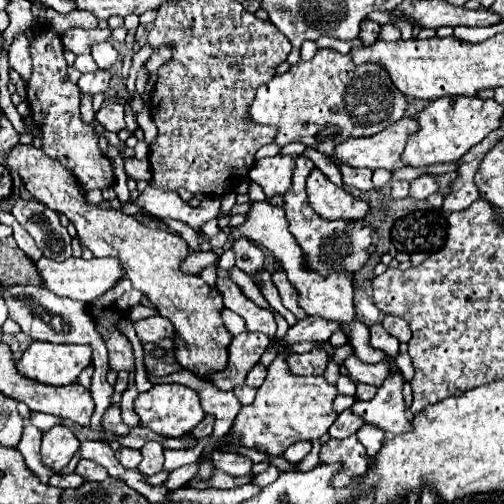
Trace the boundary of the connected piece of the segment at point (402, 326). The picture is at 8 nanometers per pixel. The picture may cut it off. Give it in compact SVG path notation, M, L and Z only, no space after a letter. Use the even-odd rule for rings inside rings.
M385 315L383 327L385 327L393 337L397 337L399 343L407 343L407 341L411 339L411 329L409 329L409 325L407 325L403 319L395 317L395 315Z

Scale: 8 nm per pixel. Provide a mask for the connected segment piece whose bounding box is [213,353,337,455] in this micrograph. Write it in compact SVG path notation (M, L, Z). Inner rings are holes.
M287 353L275 357L275 361L267 369L267 377L263 385L257 389L255 403L243 405L239 409L229 433L217 439L213 451L219 451L221 445L241 445L263 453L281 455L289 445L297 441L319 439L335 423L337 419L337 413L333 411L333 399L337 395L335 385L327 383L323 377L291 375L285 357Z

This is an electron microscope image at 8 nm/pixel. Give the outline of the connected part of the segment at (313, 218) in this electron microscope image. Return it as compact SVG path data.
M299 155L297 157L297 167L295 167L295 175L293 175L293 187L283 195L285 199L285 213L287 213L287 221L289 221L289 231L297 237L305 257L307 257L307 265L323 275L333 273L333 271L359 271L365 261L369 259L369 253L373 251L373 235L375 231L359 221L323 221L315 211L311 211L311 205L307 201L307 193L305 193L305 179L313 169L313 161L309 161L307 157Z

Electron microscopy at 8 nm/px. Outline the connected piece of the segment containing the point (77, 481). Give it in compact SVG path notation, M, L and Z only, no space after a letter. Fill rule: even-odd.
M55 473L55 475L49 479L49 485L67 489L67 487L81 487L83 481L85 481L85 479L79 477L77 473Z

